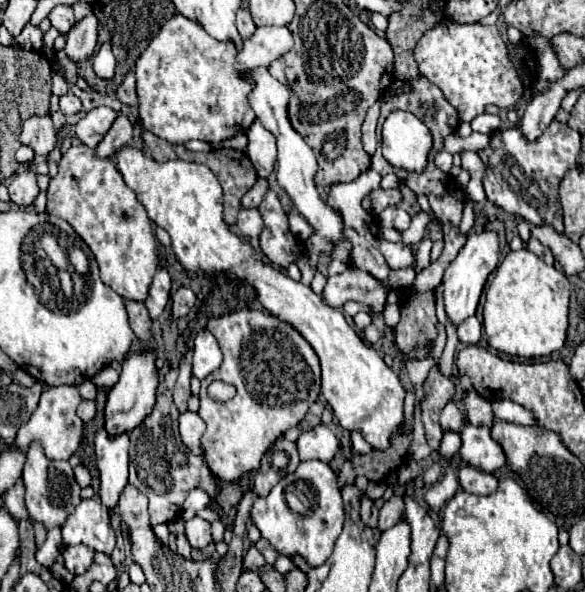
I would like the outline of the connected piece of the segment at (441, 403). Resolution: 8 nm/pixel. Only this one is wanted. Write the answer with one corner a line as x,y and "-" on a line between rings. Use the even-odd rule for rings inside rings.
433,366
427,374
427,380
423,382
423,402
421,402
423,408
421,420
425,426
427,444
431,446
433,452
439,450
443,438
439,414
451,400
455,400
455,384
439,372
439,366

